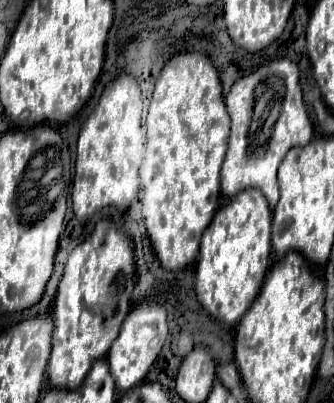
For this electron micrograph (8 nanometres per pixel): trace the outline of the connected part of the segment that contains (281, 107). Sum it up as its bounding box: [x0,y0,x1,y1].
[222,59,312,207]

